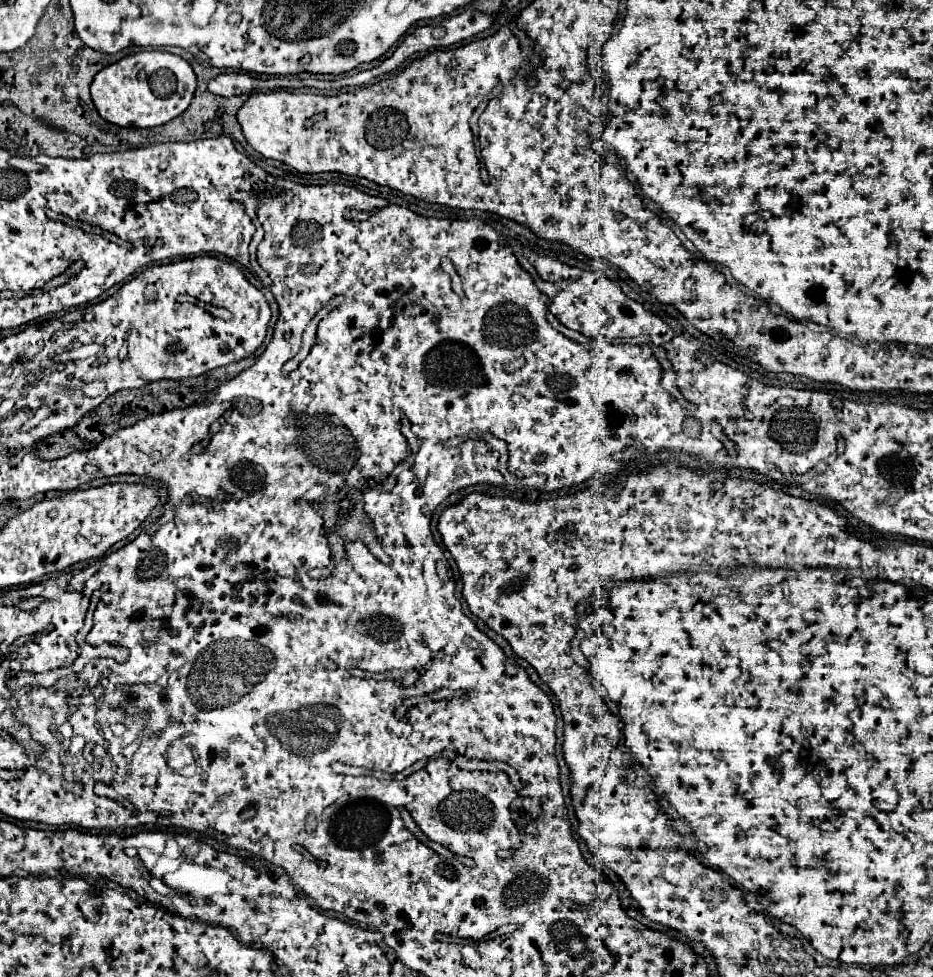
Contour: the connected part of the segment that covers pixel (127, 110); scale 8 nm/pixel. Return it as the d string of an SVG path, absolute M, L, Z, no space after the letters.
M139 51L101 69L91 83L91 99L99 115L119 127L159 127L181 115L195 93L191 65L167 51Z

